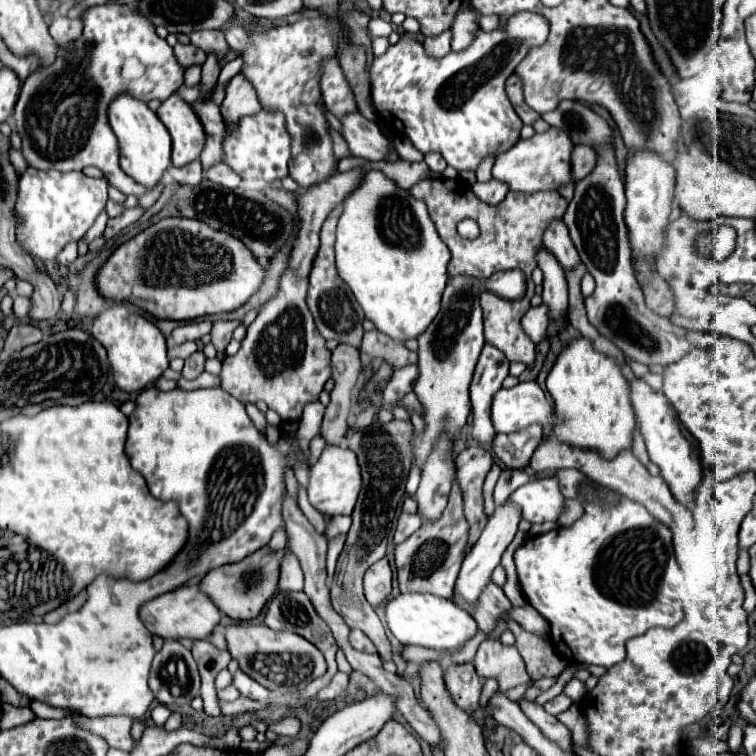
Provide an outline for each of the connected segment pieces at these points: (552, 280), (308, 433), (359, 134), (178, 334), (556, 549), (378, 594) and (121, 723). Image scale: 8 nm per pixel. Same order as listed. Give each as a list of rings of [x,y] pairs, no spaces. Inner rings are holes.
[[[544,248],[538,252],[538,266],[544,272],[542,304],[548,306],[550,324],[552,324],[552,322],[560,320],[568,310],[568,284],[566,284],[564,270],[560,268],[560,264]]]
[[[312,402],[310,406],[304,408],[304,418],[300,420],[298,430],[294,432],[294,440],[298,442],[298,446],[302,448],[302,452],[306,456],[308,456],[308,444],[310,444],[310,440],[320,432],[322,416],[324,416],[324,406],[320,402]]]
[[[358,112],[344,114],[340,120],[340,134],[348,144],[348,150],[352,156],[360,156],[372,162],[384,160],[388,150],[388,140],[378,130],[376,122],[366,120]]]
[[[204,320],[204,322],[192,322],[192,324],[184,324],[184,326],[180,326],[180,328],[176,328],[174,332],[172,332],[172,340],[174,340],[174,344],[184,344],[184,342],[188,342],[188,340],[200,340],[204,334],[208,334],[210,332],[210,326],[212,326],[212,322],[208,322],[208,320]]]
[[[592,482],[580,486],[580,496],[586,500],[584,516],[568,528],[554,528],[546,534],[528,538],[514,552],[514,564],[526,600],[550,622],[554,648],[568,662],[610,668],[624,660],[626,640],[654,626],[672,628],[682,622],[682,602],[676,598],[676,590],[670,588],[670,574],[678,572],[678,564],[672,550],[672,532],[654,516],[650,520],[646,506],[630,502],[626,496],[620,496],[612,506],[604,504]]]
[[[386,558],[372,564],[364,574],[364,596],[376,608],[380,606],[392,590],[392,570]]]
[[[72,714],[68,716],[76,726],[82,730],[92,730],[92,734],[104,738],[108,746],[120,748],[120,750],[132,750],[134,742],[130,738],[130,726],[132,720],[128,716],[106,716],[106,718],[86,718]]]

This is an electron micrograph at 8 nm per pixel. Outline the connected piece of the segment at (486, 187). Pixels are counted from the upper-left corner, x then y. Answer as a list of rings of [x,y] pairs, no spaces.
[[[490,180],[486,184],[476,182],[472,186],[472,192],[474,192],[474,196],[478,200],[482,200],[486,204],[500,204],[504,200],[504,196],[508,194],[508,186],[502,184],[502,182],[498,182],[498,180]]]

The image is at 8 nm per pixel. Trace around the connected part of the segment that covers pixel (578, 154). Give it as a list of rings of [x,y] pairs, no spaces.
[[[576,146],[572,150],[572,158],[570,158],[572,180],[576,182],[576,180],[584,178],[594,168],[594,162],[596,162],[596,156],[588,146]]]

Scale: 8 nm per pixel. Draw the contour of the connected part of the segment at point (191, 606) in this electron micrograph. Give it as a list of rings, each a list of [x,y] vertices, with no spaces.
[[[200,584],[196,586],[182,586],[176,588],[168,594],[162,594],[150,602],[146,602],[140,608],[140,618],[150,630],[150,634],[162,636],[166,640],[178,640],[178,638],[190,638],[190,640],[204,640],[208,634],[212,634],[214,626],[220,622],[222,614],[220,608],[208,598],[202,590]]]

